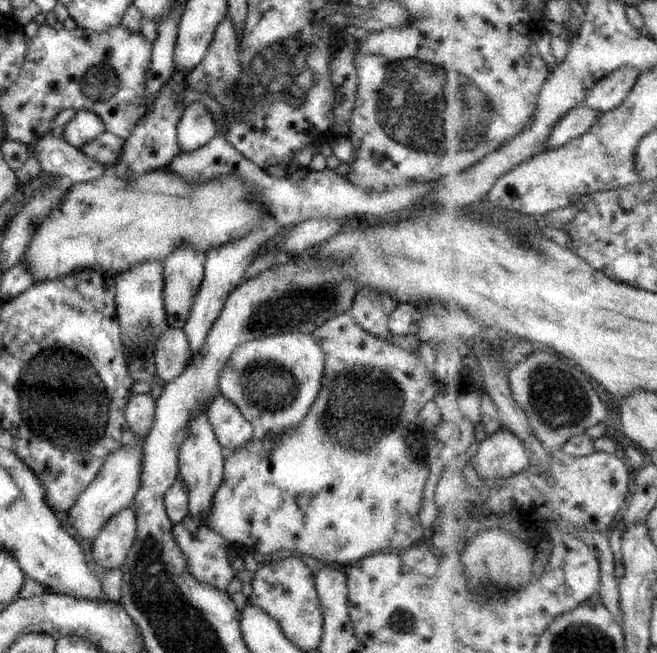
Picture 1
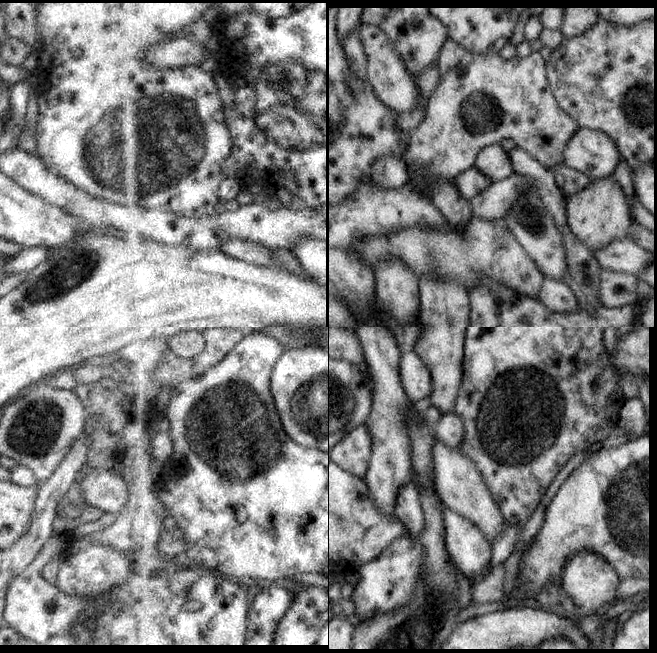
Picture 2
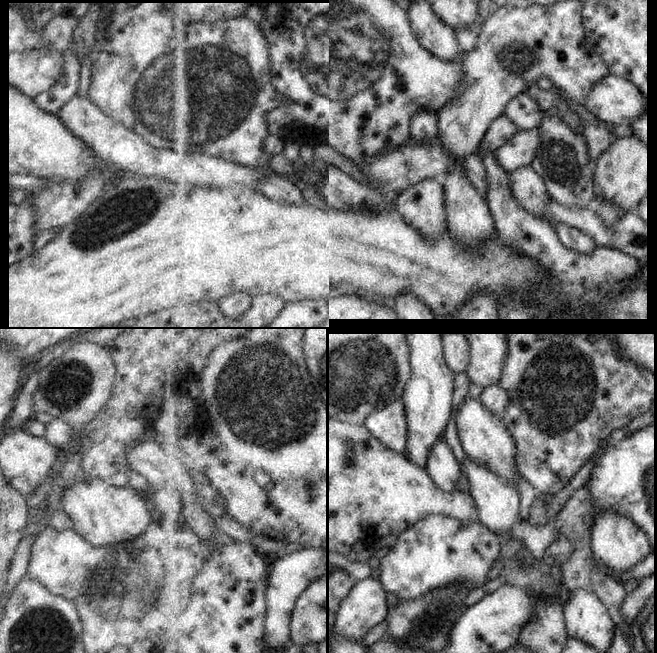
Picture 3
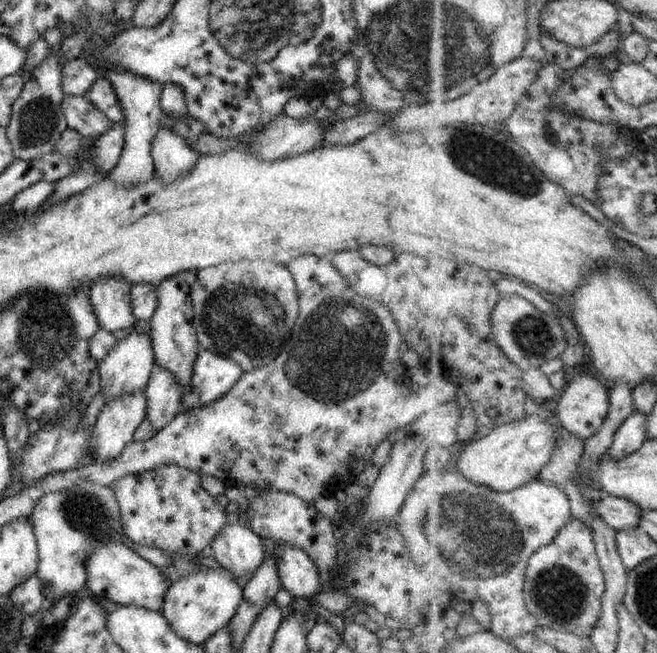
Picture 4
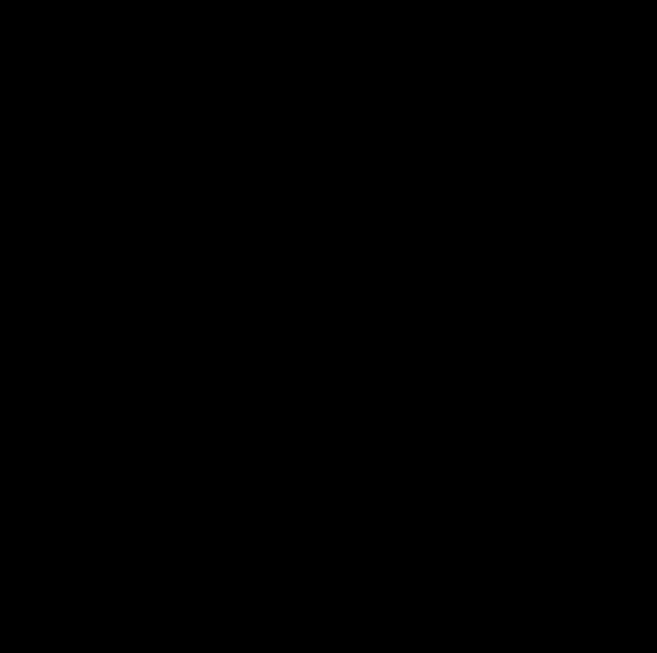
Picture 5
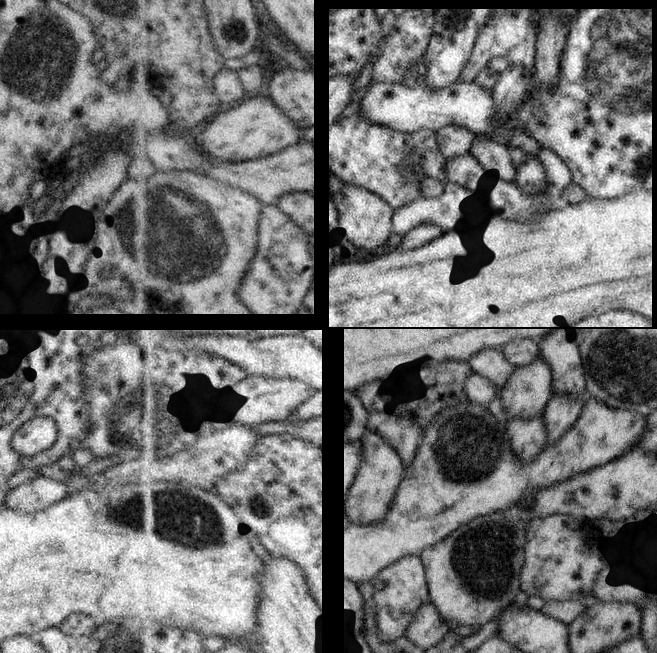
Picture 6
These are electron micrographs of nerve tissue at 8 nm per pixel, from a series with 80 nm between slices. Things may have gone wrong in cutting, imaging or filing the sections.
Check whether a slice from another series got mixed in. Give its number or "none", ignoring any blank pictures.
none

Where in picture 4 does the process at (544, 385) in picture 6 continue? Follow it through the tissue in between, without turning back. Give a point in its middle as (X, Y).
(128, 368)

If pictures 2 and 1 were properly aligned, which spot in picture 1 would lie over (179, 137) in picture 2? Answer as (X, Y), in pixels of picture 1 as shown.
(401, 102)

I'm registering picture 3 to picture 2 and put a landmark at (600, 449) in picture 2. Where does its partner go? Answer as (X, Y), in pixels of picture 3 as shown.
(636, 425)

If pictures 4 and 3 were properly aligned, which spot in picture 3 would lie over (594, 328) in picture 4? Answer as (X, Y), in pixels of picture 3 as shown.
(10, 374)

